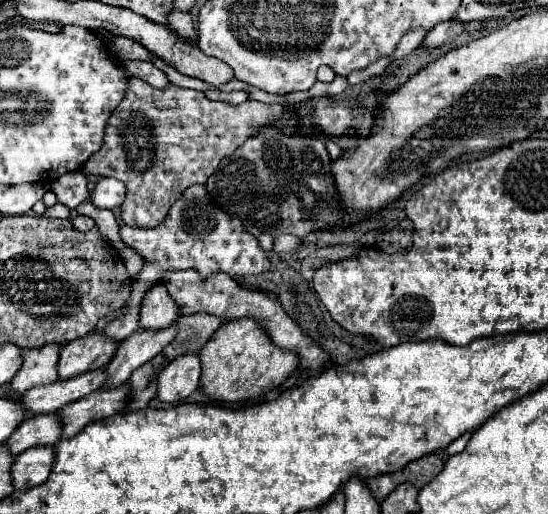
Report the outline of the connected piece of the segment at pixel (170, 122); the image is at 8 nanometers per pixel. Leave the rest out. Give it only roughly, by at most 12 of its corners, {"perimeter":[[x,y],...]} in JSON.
{"perimeter":[[131,78],[83,174],[127,186],[123,222],[165,220],[281,114]]}

